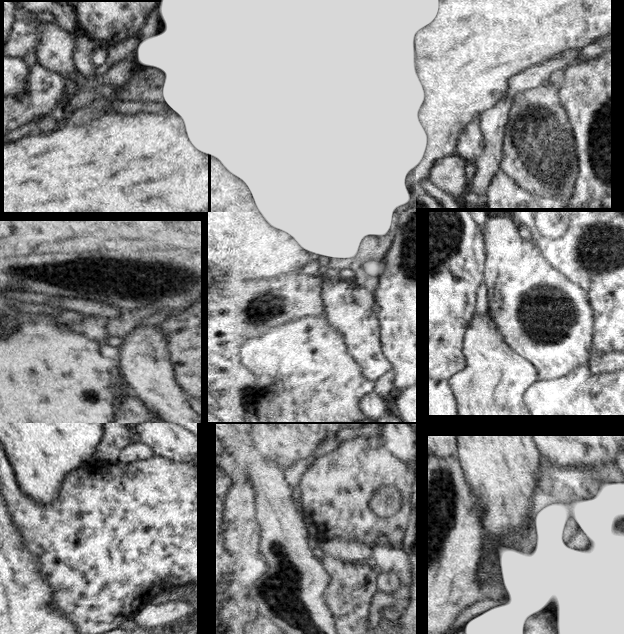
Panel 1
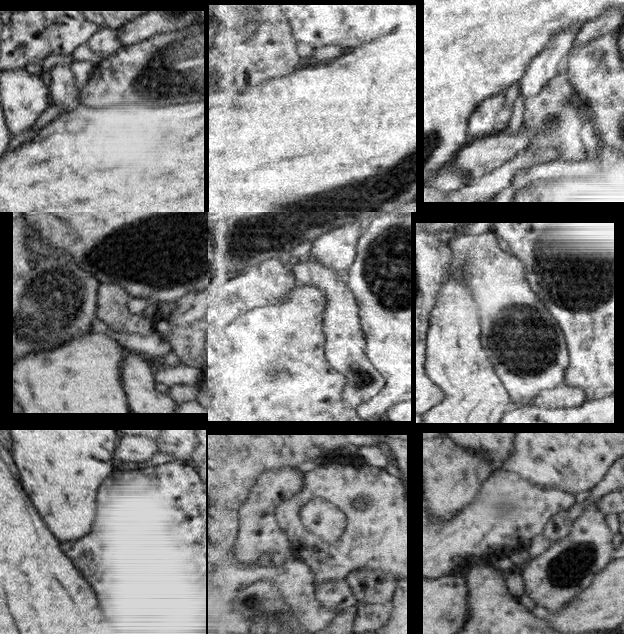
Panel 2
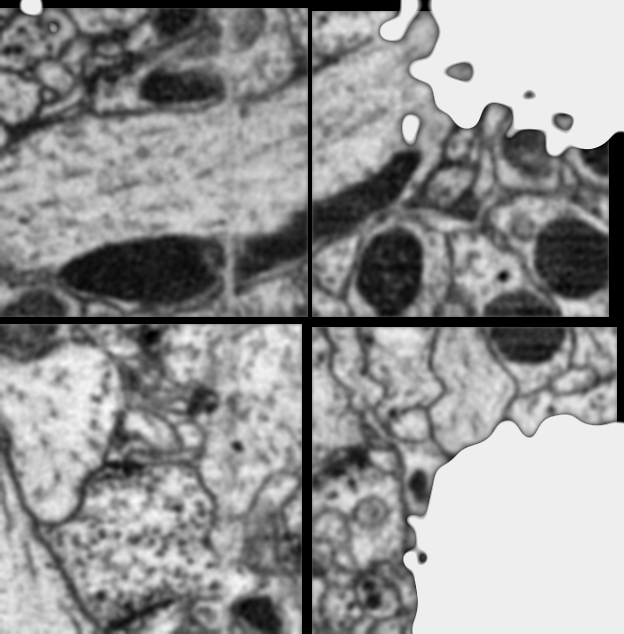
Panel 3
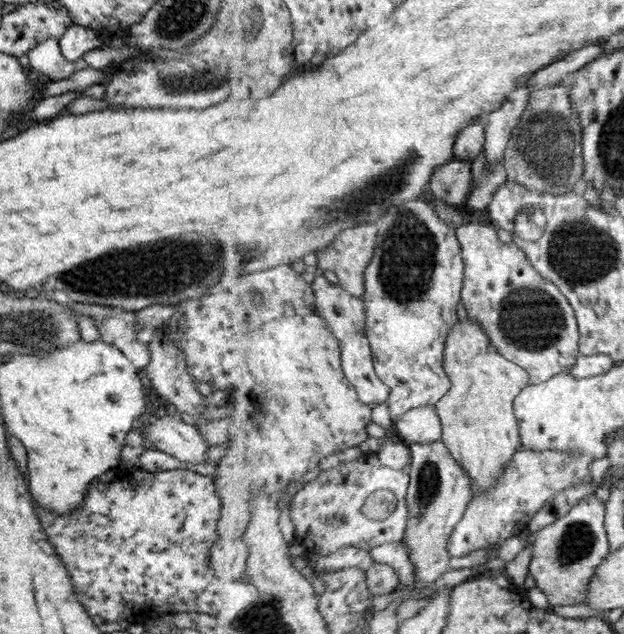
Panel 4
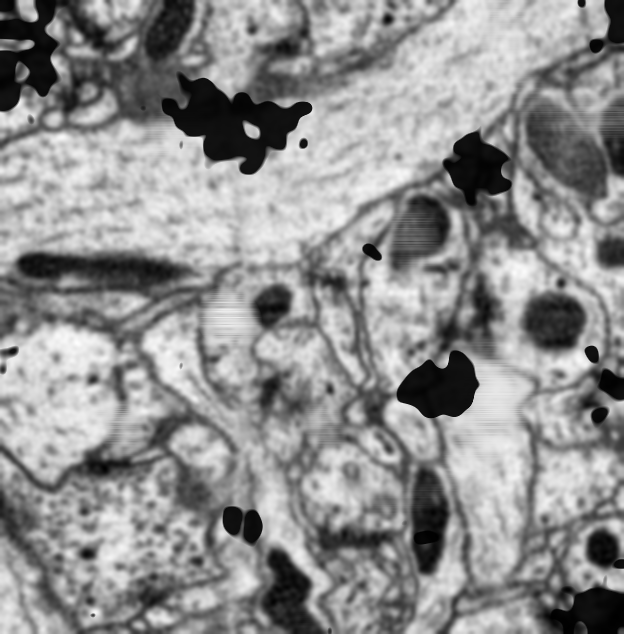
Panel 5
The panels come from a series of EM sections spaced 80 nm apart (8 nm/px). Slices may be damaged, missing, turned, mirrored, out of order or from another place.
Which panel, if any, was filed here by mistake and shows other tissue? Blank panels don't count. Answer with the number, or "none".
none

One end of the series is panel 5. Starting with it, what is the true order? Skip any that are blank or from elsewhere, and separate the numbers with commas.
5, 1, 4, 3, 2

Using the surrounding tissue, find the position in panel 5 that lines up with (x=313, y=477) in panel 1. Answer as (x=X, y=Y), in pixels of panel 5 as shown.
(x=308, y=480)

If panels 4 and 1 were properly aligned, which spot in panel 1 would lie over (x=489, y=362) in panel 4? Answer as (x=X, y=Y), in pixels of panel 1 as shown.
(x=500, y=349)

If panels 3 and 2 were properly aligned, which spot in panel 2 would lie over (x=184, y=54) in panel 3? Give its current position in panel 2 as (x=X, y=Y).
(x=179, y=51)

